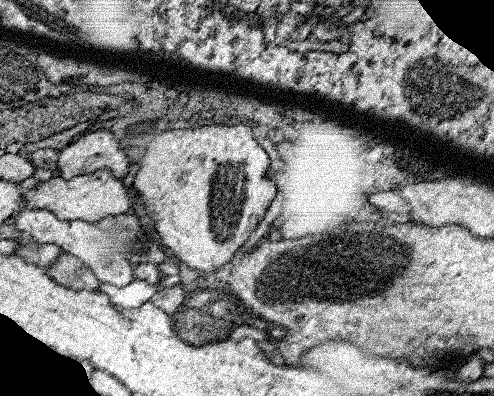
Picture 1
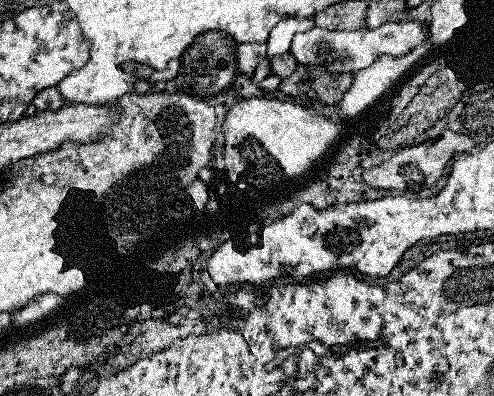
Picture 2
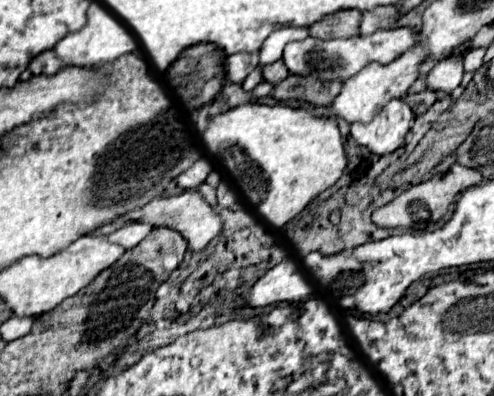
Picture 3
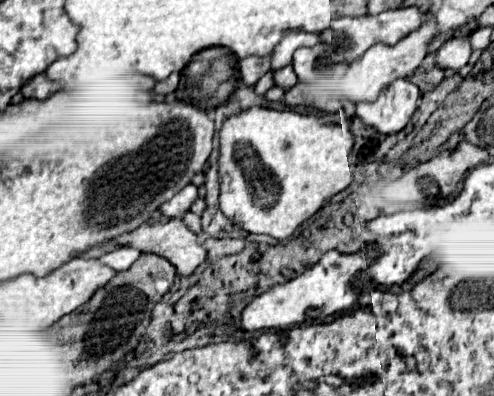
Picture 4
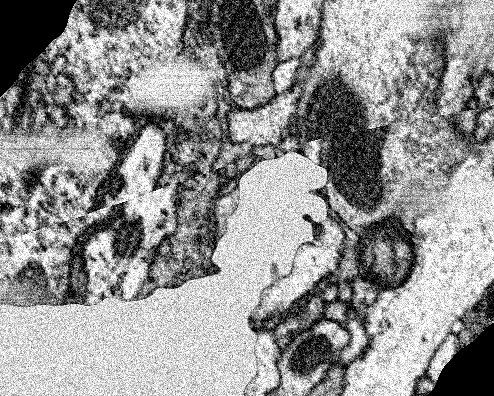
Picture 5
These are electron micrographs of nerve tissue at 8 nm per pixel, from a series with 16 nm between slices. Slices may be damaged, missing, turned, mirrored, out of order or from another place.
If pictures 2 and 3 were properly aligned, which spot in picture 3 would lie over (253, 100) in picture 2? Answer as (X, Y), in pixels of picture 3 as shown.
(241, 109)

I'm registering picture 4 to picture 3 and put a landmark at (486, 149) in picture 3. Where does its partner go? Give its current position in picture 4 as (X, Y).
(492, 128)

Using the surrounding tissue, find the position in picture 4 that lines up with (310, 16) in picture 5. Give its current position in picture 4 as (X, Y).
(60, 278)

